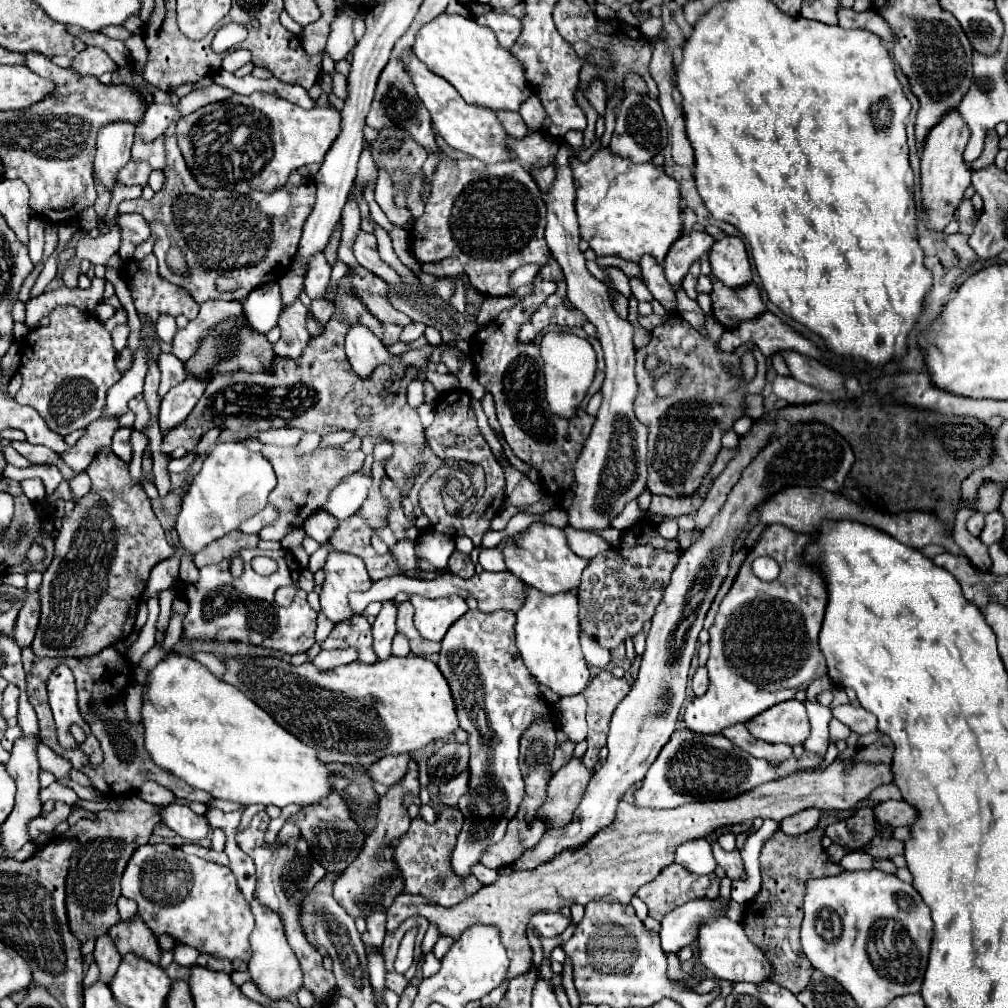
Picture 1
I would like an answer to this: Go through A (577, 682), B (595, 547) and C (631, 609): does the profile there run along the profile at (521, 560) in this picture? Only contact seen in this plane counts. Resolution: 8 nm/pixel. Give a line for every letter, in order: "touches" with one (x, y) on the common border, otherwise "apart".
A: touches (548, 593)
B: touches (570, 548)
C: touches (581, 575)

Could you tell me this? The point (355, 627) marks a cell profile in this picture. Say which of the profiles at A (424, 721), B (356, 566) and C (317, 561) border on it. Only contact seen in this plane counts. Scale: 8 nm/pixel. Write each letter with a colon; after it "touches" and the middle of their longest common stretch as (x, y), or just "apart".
A: touches (366, 663)
B: touches (345, 621)
C: apart

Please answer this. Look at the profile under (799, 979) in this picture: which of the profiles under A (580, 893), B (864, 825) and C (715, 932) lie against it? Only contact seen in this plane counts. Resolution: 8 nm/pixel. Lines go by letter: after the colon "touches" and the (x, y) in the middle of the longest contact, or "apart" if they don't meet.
A: touches (846, 810)
B: touches (838, 820)
C: touches (759, 948)

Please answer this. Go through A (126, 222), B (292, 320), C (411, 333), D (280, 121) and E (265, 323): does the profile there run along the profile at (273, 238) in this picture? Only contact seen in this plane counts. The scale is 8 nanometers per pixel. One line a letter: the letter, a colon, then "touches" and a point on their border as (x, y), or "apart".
A: touches (142, 217)
B: apart
C: apart
D: touches (223, 189)
E: touches (260, 285)

